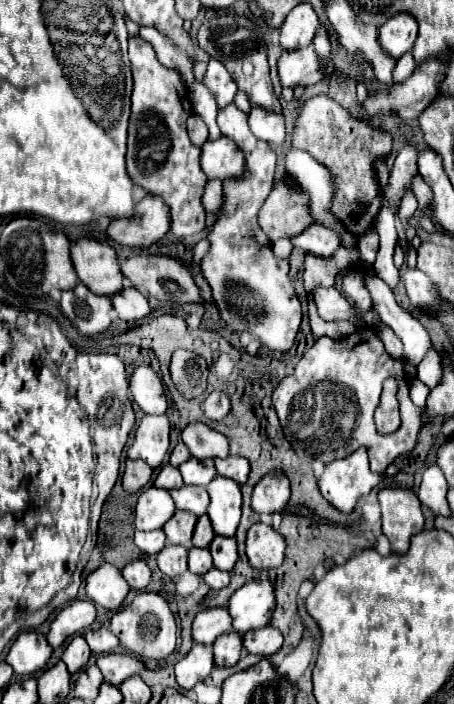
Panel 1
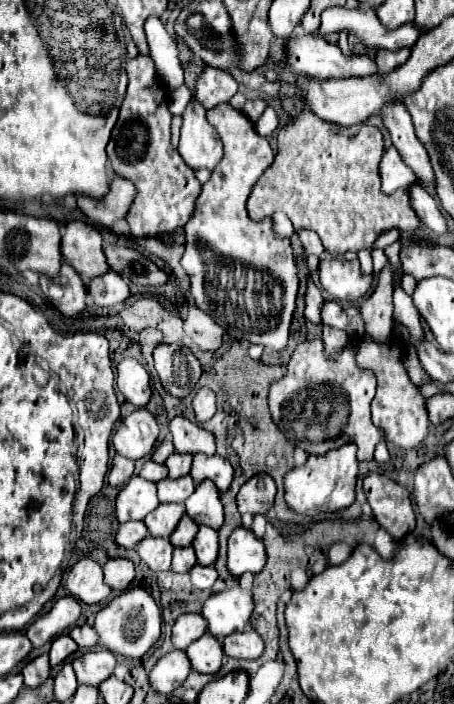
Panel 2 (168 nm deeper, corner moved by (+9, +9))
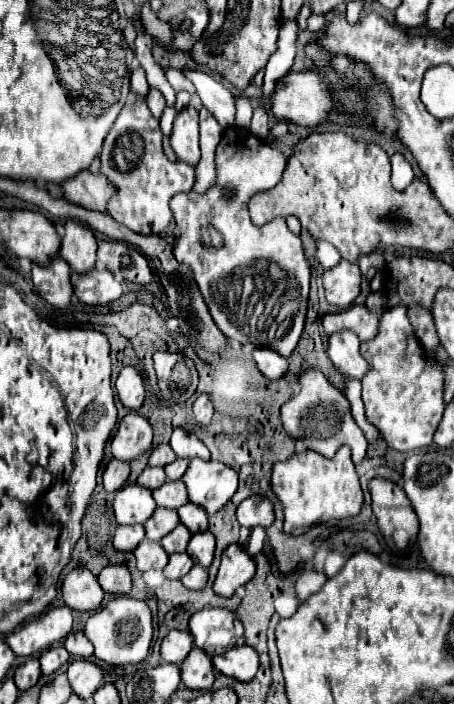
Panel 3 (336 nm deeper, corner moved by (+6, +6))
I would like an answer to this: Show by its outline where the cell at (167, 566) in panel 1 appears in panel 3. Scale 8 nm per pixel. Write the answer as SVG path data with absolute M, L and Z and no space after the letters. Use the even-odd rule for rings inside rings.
M143 538L141 544L133 550L135 560L137 560L137 570L147 572L147 570L163 570L165 564L169 562L169 556L165 550L161 550L161 544L151 542L149 538Z

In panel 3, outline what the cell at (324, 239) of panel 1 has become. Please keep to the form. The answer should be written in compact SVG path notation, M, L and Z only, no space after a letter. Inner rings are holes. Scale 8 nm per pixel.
M317 242L317 260L321 262L323 268L333 268L337 262L341 262L339 250L327 242Z

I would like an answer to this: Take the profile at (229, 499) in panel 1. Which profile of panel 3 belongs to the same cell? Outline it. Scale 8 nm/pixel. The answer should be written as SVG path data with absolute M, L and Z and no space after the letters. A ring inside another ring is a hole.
M189 502L189 504L181 506L181 508L177 510L177 514L179 514L179 522L181 522L185 528L189 528L193 534L207 530L207 514L205 514L205 510L201 510L199 506L195 506L195 504Z

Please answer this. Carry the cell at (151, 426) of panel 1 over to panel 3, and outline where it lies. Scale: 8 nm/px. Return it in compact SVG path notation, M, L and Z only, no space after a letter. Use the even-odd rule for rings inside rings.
M129 412L121 418L117 432L111 438L111 454L117 460L131 462L143 452L149 452L153 446L153 430L147 418L137 412Z

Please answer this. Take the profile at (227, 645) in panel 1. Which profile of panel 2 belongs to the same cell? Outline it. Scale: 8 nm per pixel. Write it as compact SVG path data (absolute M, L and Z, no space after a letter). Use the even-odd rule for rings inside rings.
M202 635L196 639L188 649L188 659L192 663L192 669L200 673L218 673L222 665L222 643L210 635Z

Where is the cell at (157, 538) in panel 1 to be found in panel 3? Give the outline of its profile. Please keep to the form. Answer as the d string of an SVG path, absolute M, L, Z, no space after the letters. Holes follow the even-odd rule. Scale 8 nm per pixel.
M137 524L137 526L117 526L115 538L113 538L113 546L115 546L115 550L131 552L143 538L145 538L143 524Z

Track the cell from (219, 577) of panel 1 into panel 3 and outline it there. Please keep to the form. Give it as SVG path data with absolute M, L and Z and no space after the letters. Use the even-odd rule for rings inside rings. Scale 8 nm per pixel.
M193 566L193 568L189 570L189 574L185 574L185 576L181 578L181 582L183 582L185 588L189 588L189 590L201 590L201 588L205 588L205 584L207 584L207 570L201 568L201 566Z

